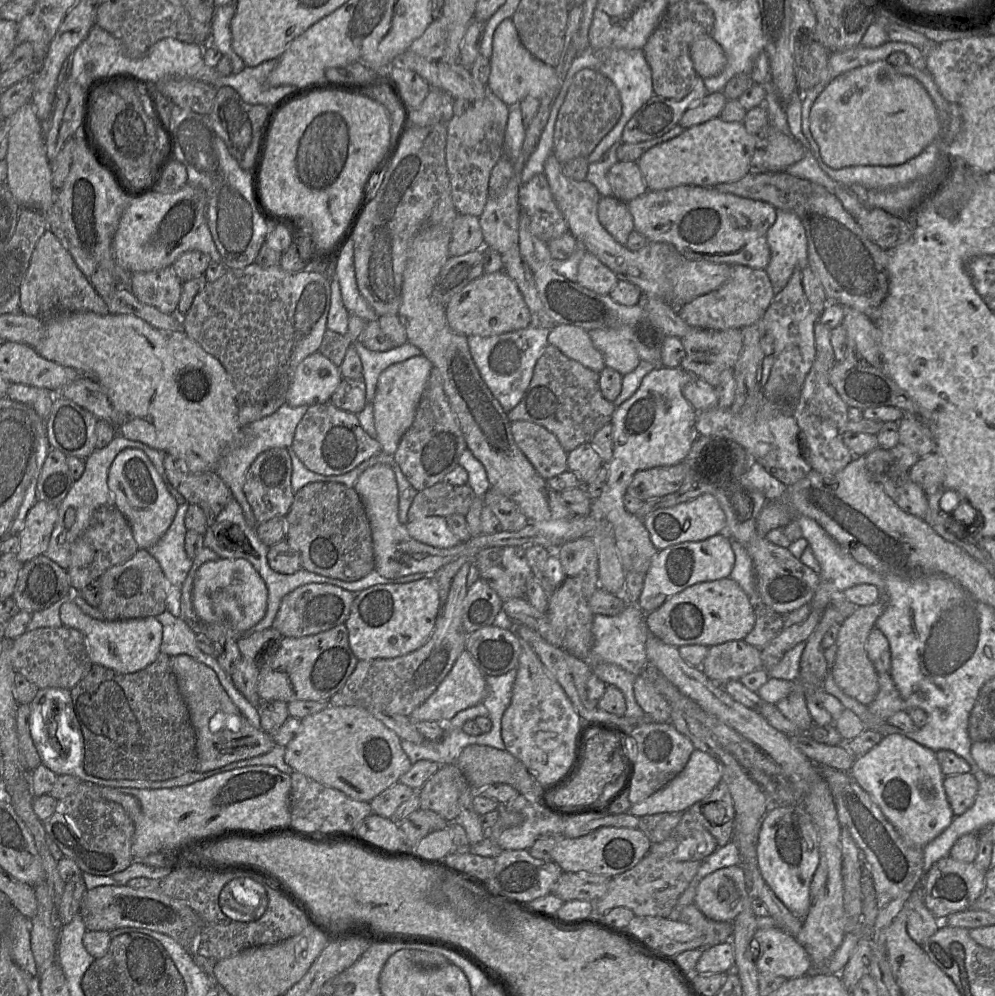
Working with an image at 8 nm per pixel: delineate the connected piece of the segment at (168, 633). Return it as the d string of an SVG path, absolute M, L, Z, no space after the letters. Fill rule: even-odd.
M167 609L163 613L157 615L156 618L163 626L163 636L160 646L161 653L167 654L169 657L176 656L179 654L187 654L195 660L209 666L216 673L223 673L225 677L229 677L232 681L231 676L228 675L223 670L222 666L218 663L217 658L205 654L197 647L196 635L198 630L196 630L187 620L185 620L183 617L176 617L172 615Z

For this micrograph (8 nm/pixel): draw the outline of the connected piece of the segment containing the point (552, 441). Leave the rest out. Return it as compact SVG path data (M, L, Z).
M527 421L511 422L515 443L546 481L568 470L568 453L557 437L543 426Z

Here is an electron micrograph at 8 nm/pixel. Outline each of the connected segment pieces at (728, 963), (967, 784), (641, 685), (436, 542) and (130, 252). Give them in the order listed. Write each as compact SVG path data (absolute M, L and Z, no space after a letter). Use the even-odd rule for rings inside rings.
M731 940L703 950L695 967L697 974L728 973L734 970L735 957Z
M972 773L955 774L944 778L944 788L956 817L973 806L979 784Z
M642 674L635 677L634 694L637 703L654 722L670 722L671 707Z
M442 516L413 520L406 528L414 540L435 548L452 548L461 543L448 528L446 518Z
M187 183L174 193L153 192L130 201L124 211L112 242L117 264L130 272L152 272L173 266L185 252L200 251L209 255L212 263L220 263L208 227L207 199L201 187Z

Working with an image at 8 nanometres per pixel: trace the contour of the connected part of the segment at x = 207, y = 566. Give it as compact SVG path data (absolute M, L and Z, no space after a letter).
M219 557L205 562L195 574L192 601L202 623L226 623L236 630L248 630L265 616L267 600L268 591L264 580L245 559Z

